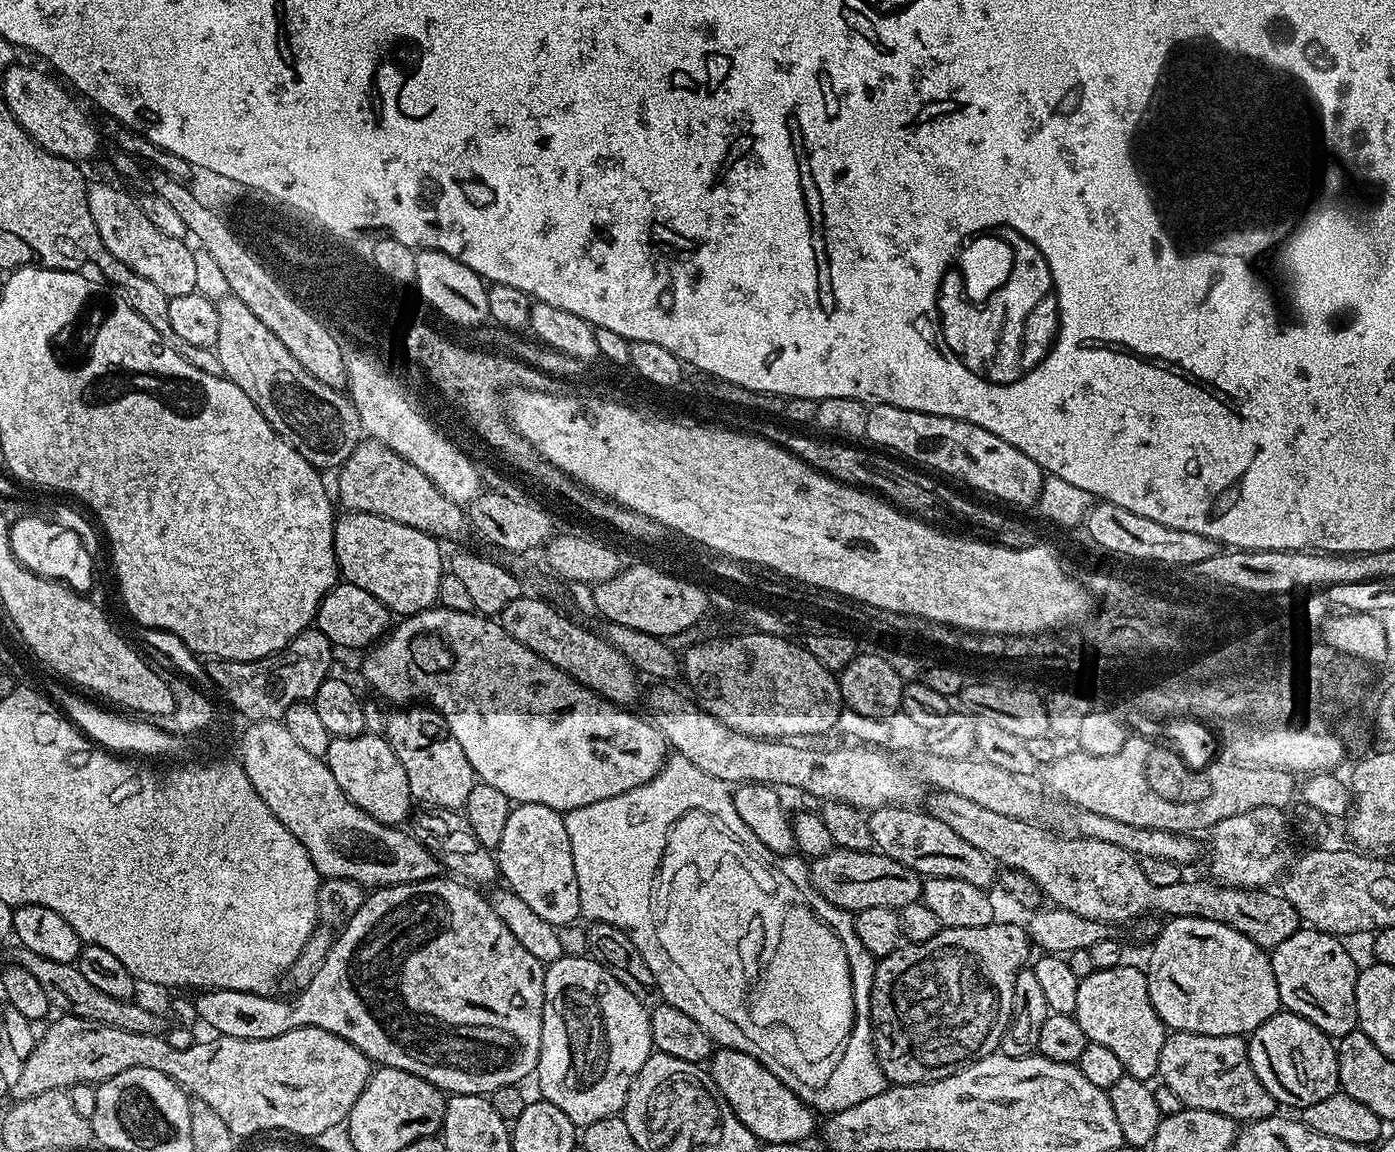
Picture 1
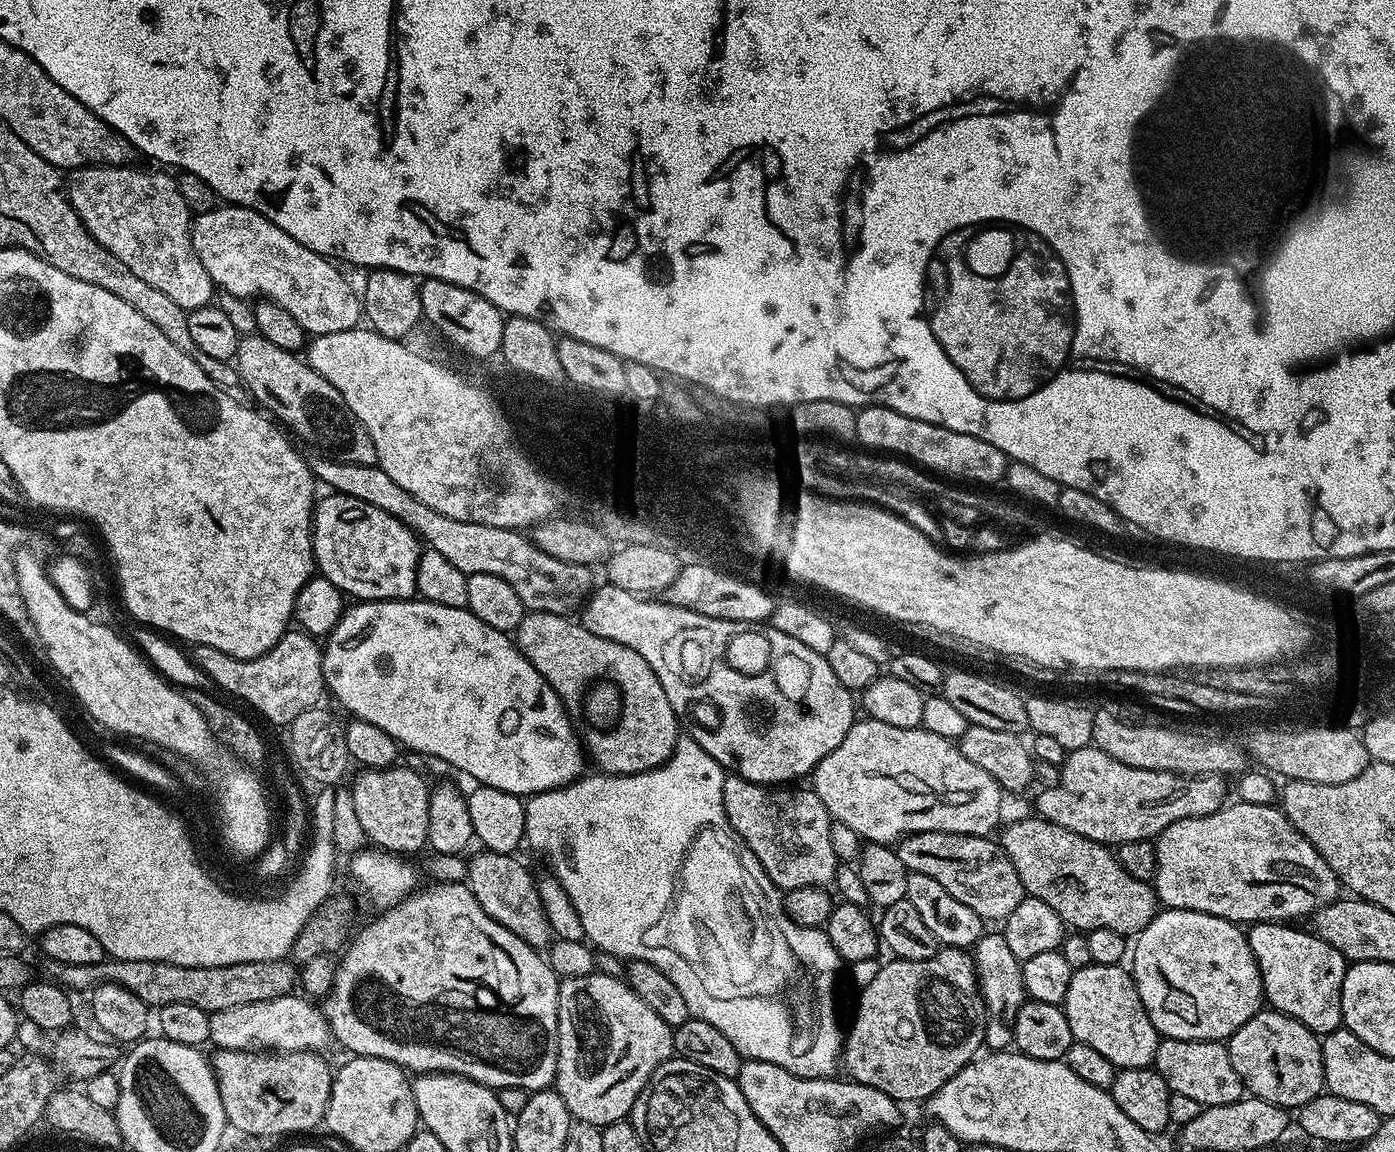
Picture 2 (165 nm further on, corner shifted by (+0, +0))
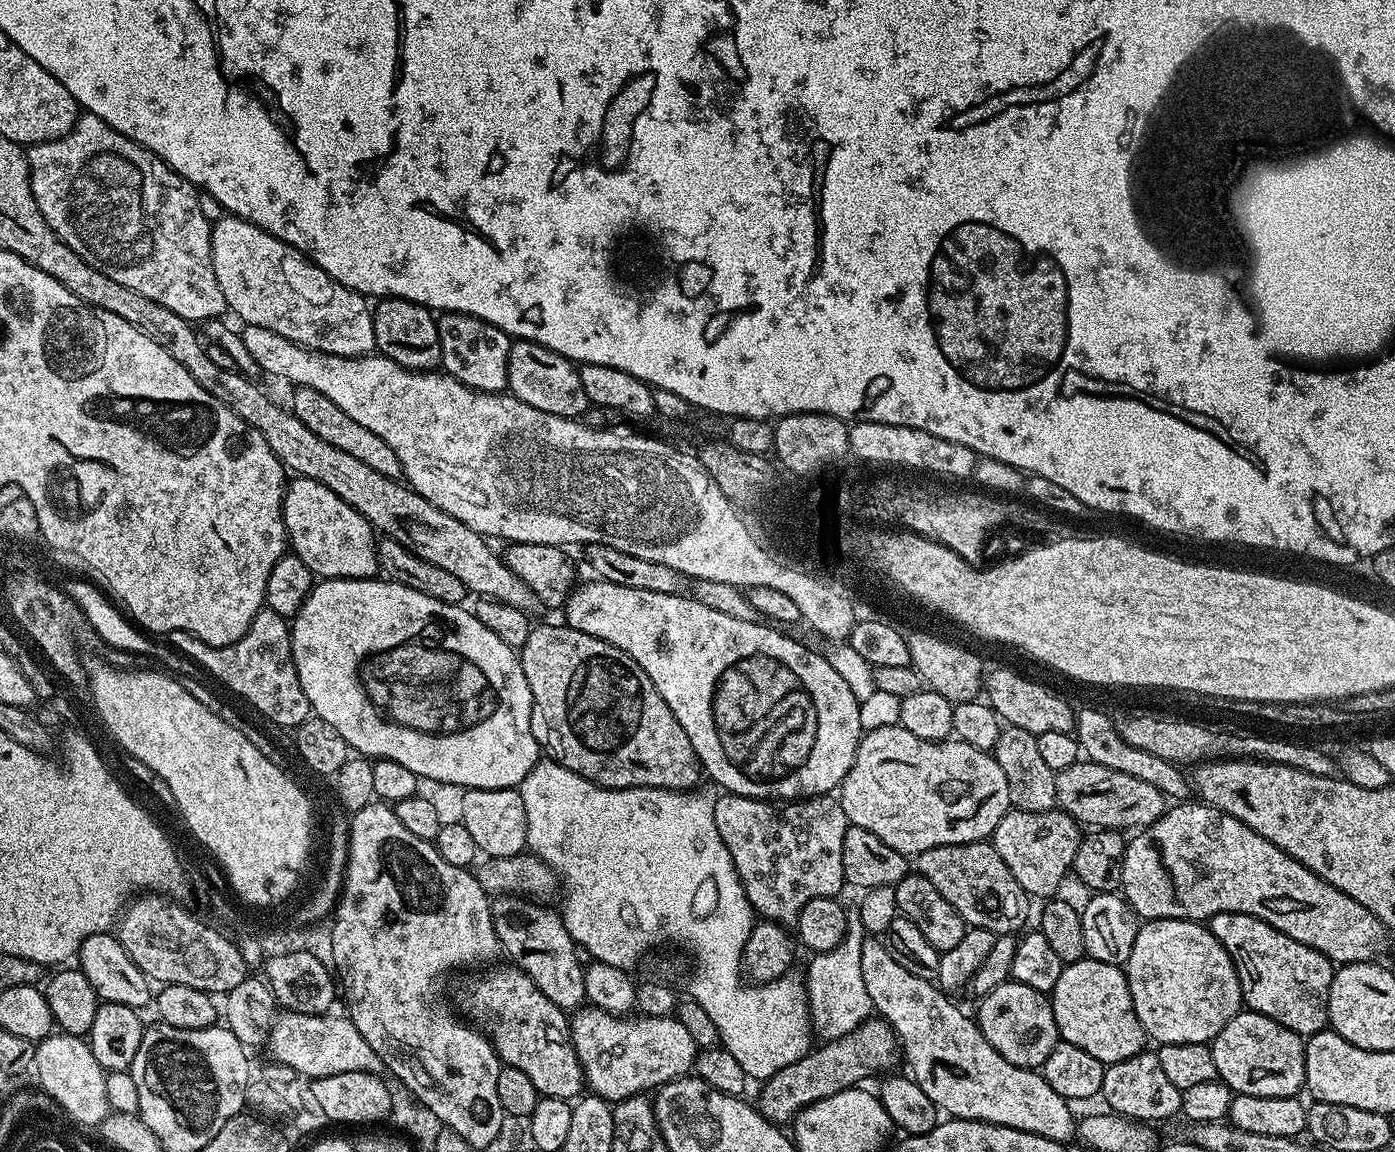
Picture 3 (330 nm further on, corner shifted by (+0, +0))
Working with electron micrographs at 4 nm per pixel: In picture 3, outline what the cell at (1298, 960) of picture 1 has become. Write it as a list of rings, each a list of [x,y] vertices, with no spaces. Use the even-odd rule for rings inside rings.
[[[1220,912],[1207,921],[1206,926],[1222,942],[1230,954],[1240,979],[1240,989],[1244,1004],[1251,1011],[1260,1012],[1266,1018],[1274,1018],[1282,1026],[1301,1034],[1321,1032],[1329,1027],[1328,1023],[1328,982],[1330,979],[1329,961],[1323,959],[1318,950],[1305,944],[1297,944],[1294,938],[1285,936],[1277,928],[1269,928],[1264,921],[1249,918],[1237,912]]]

